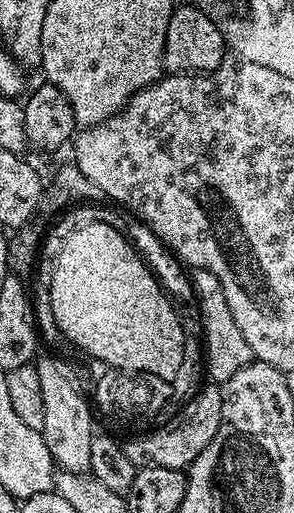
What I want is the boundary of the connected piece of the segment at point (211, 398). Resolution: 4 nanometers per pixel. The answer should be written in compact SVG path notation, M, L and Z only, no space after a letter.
M206 383L206 386L179 411L169 418L165 427L159 427L149 435L134 435L125 442L124 448L128 459L132 459L135 467L143 465L159 465L185 470L212 443L222 418L222 391L217 384Z

